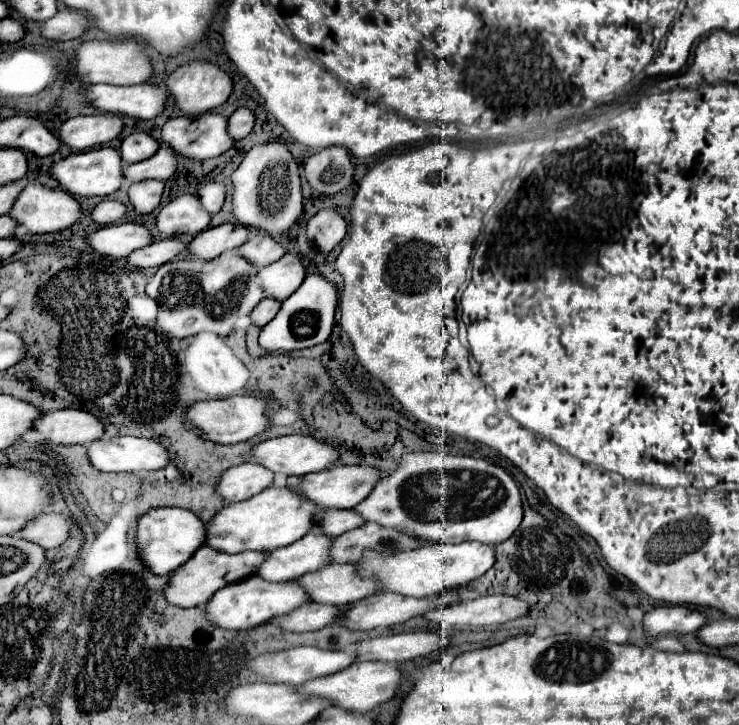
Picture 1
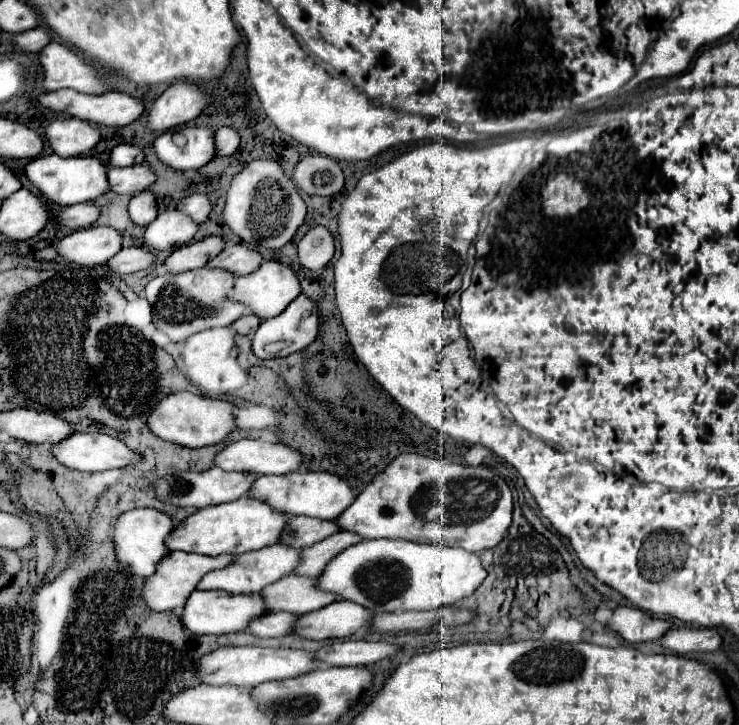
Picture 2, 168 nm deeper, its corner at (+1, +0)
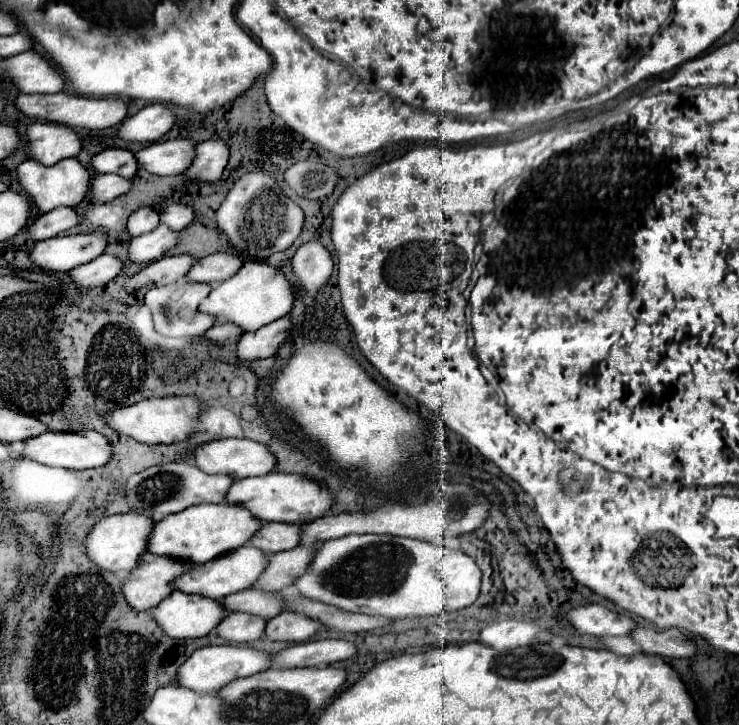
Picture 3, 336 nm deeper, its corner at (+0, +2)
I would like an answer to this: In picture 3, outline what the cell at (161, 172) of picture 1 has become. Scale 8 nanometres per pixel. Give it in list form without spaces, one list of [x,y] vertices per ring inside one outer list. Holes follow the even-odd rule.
[[[98,174],[98,176],[94,176],[88,192],[90,192],[90,196],[94,200],[104,204],[104,202],[114,200],[116,196],[126,194],[130,186],[132,186],[132,180],[124,180],[120,176],[112,176],[112,174],[108,174],[108,176],[100,176]]]

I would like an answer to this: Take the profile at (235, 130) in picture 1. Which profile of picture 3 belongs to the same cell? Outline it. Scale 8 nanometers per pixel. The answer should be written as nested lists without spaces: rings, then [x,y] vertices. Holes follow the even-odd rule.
[[[206,140],[196,144],[196,156],[184,174],[190,180],[212,184],[220,180],[226,164],[228,164],[226,144],[220,140]]]

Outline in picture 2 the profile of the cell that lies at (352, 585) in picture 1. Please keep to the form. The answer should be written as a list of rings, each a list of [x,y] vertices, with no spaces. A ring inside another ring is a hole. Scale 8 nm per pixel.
[[[289,574],[287,578],[265,586],[261,594],[269,610],[285,610],[299,616],[321,610],[327,604],[339,600],[337,594],[321,590],[317,578],[307,578],[301,574]]]

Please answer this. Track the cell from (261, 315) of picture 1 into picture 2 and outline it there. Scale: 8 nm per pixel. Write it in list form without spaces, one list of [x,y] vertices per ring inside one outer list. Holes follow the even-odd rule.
[[[245,314],[245,316],[241,316],[241,318],[233,324],[233,328],[237,330],[237,334],[249,336],[249,334],[255,334],[255,330],[259,328],[259,324],[261,324],[261,318],[259,318],[259,316],[255,316],[255,314]]]

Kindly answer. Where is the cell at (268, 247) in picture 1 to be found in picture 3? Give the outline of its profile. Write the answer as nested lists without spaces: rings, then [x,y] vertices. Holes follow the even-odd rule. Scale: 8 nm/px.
[[[216,252],[202,260],[198,260],[186,274],[188,282],[200,282],[200,284],[216,284],[226,280],[228,276],[236,274],[240,270],[242,260],[228,254],[228,252]]]

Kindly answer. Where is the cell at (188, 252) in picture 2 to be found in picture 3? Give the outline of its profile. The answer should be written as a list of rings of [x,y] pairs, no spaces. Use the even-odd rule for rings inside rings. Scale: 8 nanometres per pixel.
[[[166,256],[162,260],[156,260],[152,264],[148,264],[146,268],[142,268],[138,274],[130,276],[124,282],[124,290],[126,292],[136,292],[142,286],[148,284],[168,284],[168,282],[178,282],[184,278],[184,272],[188,272],[188,268],[194,264],[192,256]]]

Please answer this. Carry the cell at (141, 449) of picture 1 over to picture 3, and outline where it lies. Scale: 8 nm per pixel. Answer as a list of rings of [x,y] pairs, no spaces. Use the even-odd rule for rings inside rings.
[[[86,430],[86,432],[44,432],[40,436],[26,440],[22,456],[30,458],[34,462],[46,464],[46,466],[58,466],[58,468],[68,468],[68,470],[86,470],[86,468],[98,468],[104,462],[108,462],[112,456],[112,446],[102,434],[98,434],[94,430]]]

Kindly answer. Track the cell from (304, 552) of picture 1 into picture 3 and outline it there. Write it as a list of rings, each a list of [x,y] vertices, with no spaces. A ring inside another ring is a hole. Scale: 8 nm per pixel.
[[[246,544],[238,550],[218,556],[216,560],[210,560],[208,564],[192,564],[182,576],[178,576],[172,582],[172,588],[180,590],[184,594],[200,594],[200,596],[206,596],[212,600],[222,600],[228,594],[250,588],[256,582],[256,578],[260,576],[260,572],[264,570],[266,562],[268,562],[268,556],[264,556],[264,552],[256,552],[256,548],[248,548],[248,544]]]

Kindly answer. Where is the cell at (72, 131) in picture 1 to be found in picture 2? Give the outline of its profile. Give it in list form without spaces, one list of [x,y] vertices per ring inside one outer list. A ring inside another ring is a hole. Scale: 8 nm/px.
[[[79,118],[55,120],[47,126],[45,134],[53,152],[63,158],[87,154],[101,140],[101,132]]]

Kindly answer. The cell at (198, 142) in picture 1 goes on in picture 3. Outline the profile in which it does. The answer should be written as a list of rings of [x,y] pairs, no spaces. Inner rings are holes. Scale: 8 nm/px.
[[[166,140],[166,142],[154,142],[142,150],[138,150],[134,156],[138,164],[154,174],[154,176],[172,176],[182,174],[188,164],[192,164],[192,140]]]

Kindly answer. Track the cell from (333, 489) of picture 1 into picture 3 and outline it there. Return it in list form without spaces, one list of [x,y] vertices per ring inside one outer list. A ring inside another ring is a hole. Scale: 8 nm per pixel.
[[[270,472],[264,476],[234,480],[228,494],[226,504],[242,506],[250,510],[250,514],[260,522],[290,522],[290,524],[308,524],[320,516],[324,516],[332,506],[332,494],[320,486],[318,482],[300,476],[300,474],[282,474]]]

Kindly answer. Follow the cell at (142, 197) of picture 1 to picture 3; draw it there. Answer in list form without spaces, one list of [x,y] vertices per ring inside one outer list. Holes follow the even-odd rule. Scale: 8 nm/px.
[[[140,208],[128,218],[126,228],[128,228],[128,234],[136,238],[146,232],[152,232],[156,226],[158,226],[158,212],[154,212],[152,208]]]

